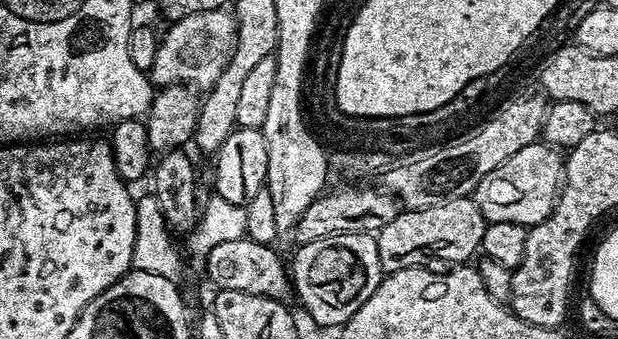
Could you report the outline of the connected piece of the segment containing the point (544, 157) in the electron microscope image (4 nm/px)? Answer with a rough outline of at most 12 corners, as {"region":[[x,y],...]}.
{"region":[[538,141],[471,198],[488,222],[528,229],[553,212],[562,152]]}

